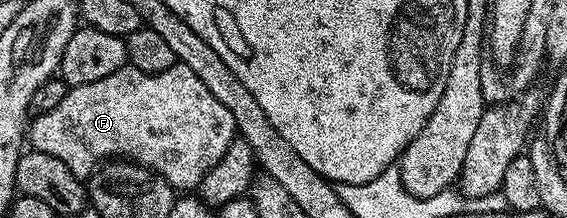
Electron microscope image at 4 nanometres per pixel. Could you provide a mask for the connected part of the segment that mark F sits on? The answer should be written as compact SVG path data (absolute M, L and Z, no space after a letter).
M179 63L161 73L143 73L127 64L114 71L114 75L98 79L98 83L71 86L66 99L62 99L54 111L35 114L26 129L27 144L35 152L62 159L78 178L91 177L92 172L106 161L123 159L159 173L176 191L192 191L199 187L206 171L226 155L226 147L230 147L237 136L234 115L206 91L206 83L202 83L190 67Z

